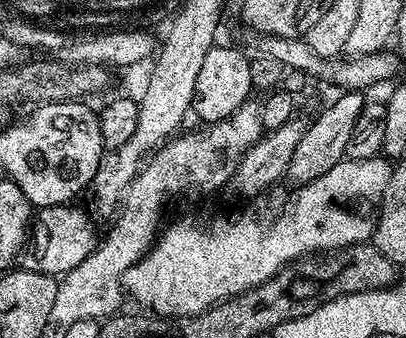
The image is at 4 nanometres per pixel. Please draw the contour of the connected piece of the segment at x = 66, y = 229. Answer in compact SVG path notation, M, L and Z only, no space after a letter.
M75 205L40 207L34 212L29 227L29 246L21 263L26 270L62 277L77 269L77 265L81 265L81 261L85 261L85 257L89 257L96 246L95 227L90 217L78 211Z

